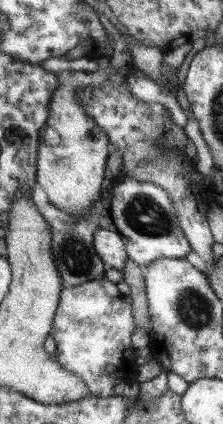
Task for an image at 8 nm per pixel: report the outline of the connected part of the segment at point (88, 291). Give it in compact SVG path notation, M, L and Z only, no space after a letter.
M101 277L92 281L84 282L83 285L63 287L60 292L60 304L55 312L50 337L57 345L54 354L56 361L68 371L80 376L86 381L88 391L96 397L110 397L114 395L114 387L122 380L136 382L139 366L135 360L137 353L132 346L132 334L136 330L135 320L132 312L131 298L122 294L116 283Z

